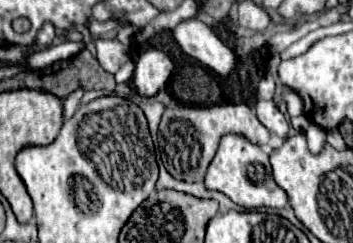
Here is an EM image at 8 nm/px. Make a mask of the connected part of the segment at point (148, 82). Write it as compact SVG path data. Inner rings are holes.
M149 48L139 56L139 64L135 66L135 88L141 96L155 96L161 88L165 88L173 70L171 58L157 50Z

